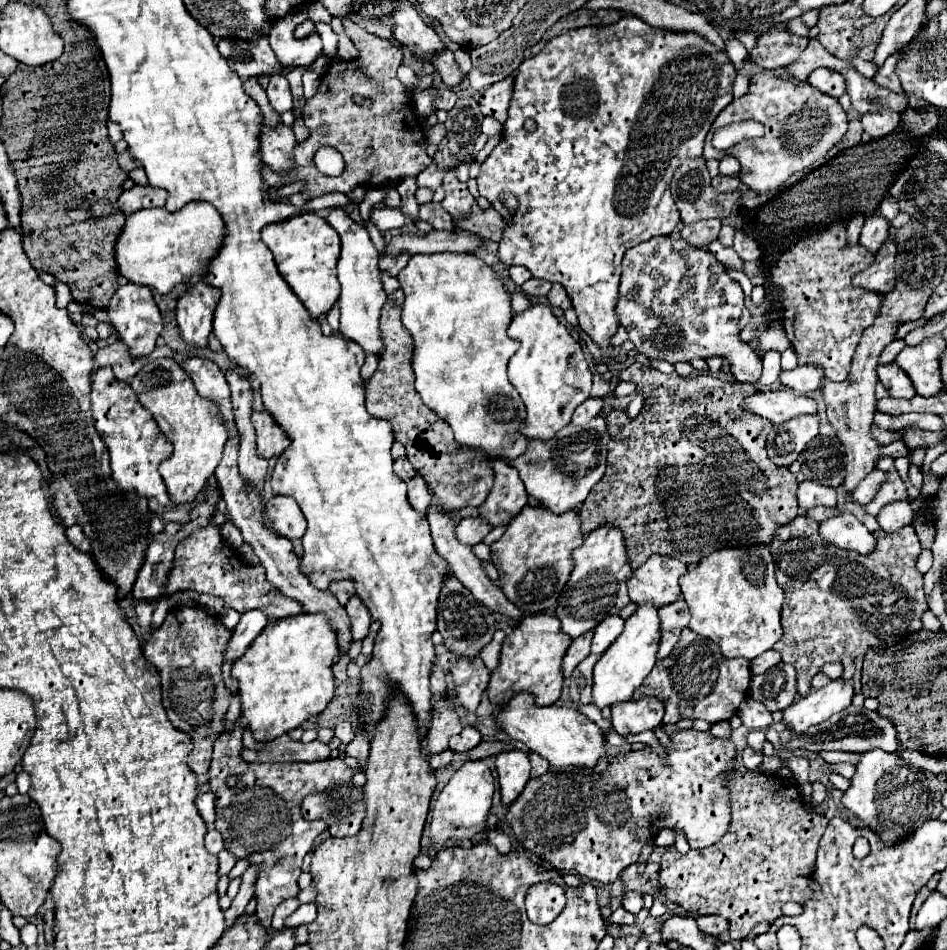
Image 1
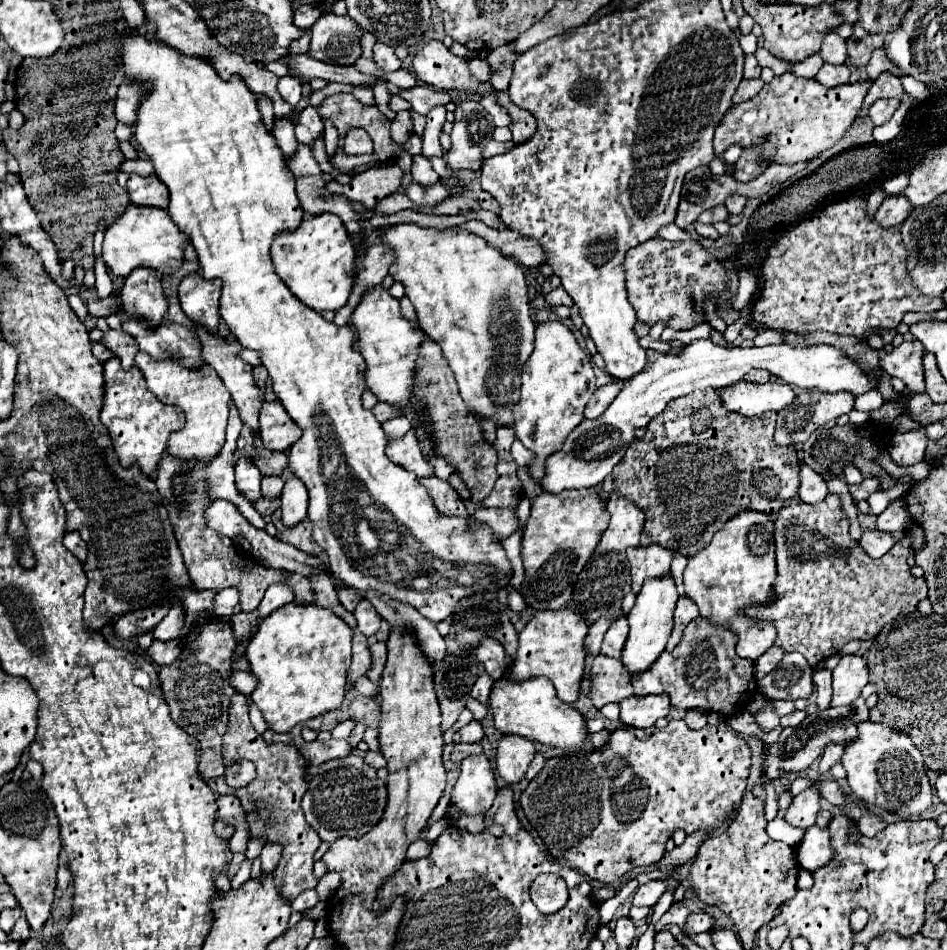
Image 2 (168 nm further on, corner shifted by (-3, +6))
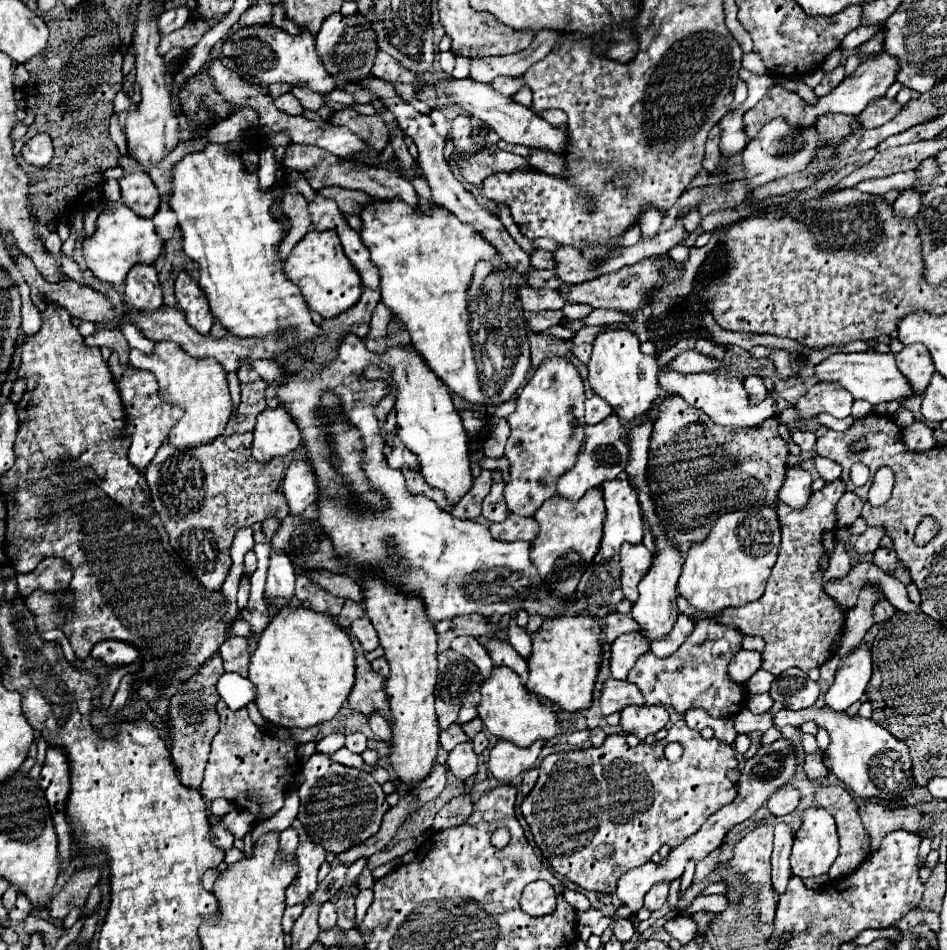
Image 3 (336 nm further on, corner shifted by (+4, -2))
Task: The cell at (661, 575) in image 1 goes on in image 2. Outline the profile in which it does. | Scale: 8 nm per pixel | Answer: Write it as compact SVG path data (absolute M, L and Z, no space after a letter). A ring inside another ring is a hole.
M649 546L649 548L629 548L627 560L631 566L631 582L633 592L641 592L641 586L647 578L663 578L669 576L671 560L675 558L675 552L661 546Z

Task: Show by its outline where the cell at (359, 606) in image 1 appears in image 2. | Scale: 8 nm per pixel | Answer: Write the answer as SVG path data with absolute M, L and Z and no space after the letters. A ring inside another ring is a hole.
M363 598L357 608L355 608L355 618L357 618L357 626L359 630L365 634L365 636L373 636L377 630L379 630L379 622L381 622L381 616L377 614L377 610L373 608L373 604Z

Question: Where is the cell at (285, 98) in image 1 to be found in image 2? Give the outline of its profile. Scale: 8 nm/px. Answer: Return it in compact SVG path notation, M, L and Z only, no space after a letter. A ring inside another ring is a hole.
M283 76L283 78L279 78L277 90L279 90L281 98L287 104L291 104L291 106L297 106L297 102L301 100L301 80L295 78L295 76Z

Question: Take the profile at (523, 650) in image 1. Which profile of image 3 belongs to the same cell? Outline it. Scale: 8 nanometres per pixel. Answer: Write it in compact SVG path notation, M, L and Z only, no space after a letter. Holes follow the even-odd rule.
M560 616L556 620L544 620L542 628L532 634L532 656L528 660L530 678L526 688L538 696L548 698L566 712L580 712L592 704L592 692L602 662L602 628L592 616Z

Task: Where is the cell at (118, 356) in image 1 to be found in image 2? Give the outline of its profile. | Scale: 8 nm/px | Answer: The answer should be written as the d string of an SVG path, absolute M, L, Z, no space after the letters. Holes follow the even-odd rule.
M109 330L103 340L101 340L111 352L113 356L117 356L121 360L123 370L129 370L133 366L135 354L139 352L137 340L133 336L129 336L127 332L117 332L117 330Z

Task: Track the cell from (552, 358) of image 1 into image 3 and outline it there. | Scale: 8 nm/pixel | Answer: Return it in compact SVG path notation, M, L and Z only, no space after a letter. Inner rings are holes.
M564 358L544 360L534 370L532 380L520 390L520 396L516 400L516 410L508 416L508 424L512 432L506 442L506 454L504 454L510 464L510 480L506 482L506 488L504 488L504 500L510 514L534 516L534 512L542 506L542 502L556 494L558 478L576 464L578 450L584 442L584 426L586 426L584 400L586 396L584 396L582 378L578 370Z

